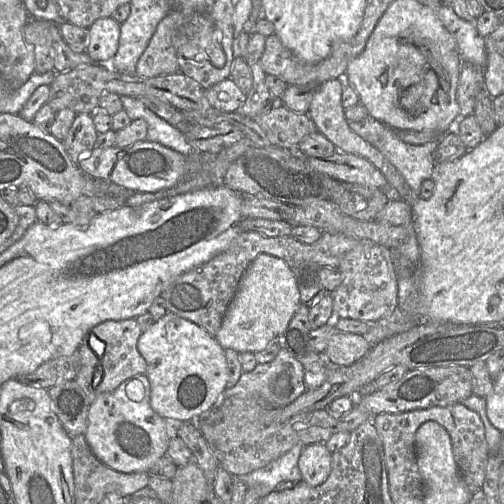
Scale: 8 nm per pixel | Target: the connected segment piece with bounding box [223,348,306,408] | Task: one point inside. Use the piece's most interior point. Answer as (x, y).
(280, 382)

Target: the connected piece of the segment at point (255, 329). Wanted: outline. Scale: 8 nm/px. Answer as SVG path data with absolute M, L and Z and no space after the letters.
M259 254L242 275L215 339L223 349L257 353L278 340L300 307L300 292L292 269L280 258Z

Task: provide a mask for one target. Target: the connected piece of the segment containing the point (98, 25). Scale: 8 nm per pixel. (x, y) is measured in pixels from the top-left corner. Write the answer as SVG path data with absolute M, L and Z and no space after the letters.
M112 16L97 19L89 28L86 53L94 63L108 64L117 53L120 23Z

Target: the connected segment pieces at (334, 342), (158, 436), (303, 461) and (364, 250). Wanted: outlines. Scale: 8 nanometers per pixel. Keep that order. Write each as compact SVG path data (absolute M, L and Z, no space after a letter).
M334 330L324 352L327 361L348 366L360 360L371 349L363 335Z
M145 374L135 375L132 379L139 380L144 387L144 397L141 401L135 402L130 400L126 395L126 385L128 384L129 380L123 381L115 390L108 393L101 393L99 394L96 399L91 403L89 411L88 411L88 424L87 429L84 433L85 438L87 440L88 445L90 446L93 454L106 466L113 469L114 471L121 472L121 473L133 473L133 472L148 472L150 468L153 466L155 462L157 462L161 457L166 455L169 442L171 440L168 430L167 430L167 423L166 419L159 416L150 406L150 383L148 378Z
M325 443L305 445L298 460L302 481L312 487L323 484L331 472L332 453Z
M370 240L358 245L341 260L342 283L333 291L334 318L350 318L373 324L390 316L398 305L398 273L393 252Z

